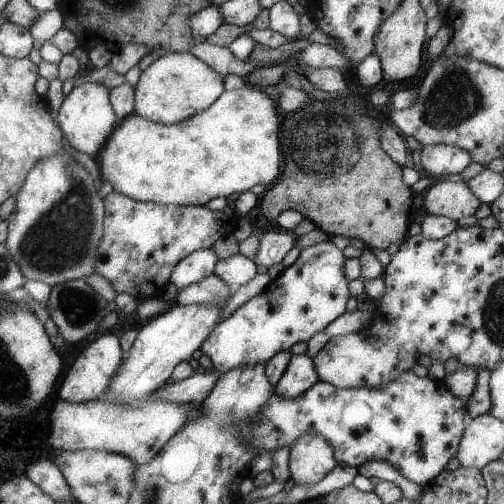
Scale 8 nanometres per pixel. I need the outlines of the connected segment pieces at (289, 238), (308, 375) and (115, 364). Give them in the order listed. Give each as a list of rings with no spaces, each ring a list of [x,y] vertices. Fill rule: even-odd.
[[[268,230],[260,238],[260,246],[256,252],[255,263],[264,268],[276,266],[284,260],[284,256],[297,244],[297,238],[292,235],[292,231]]]
[[[307,354],[292,355],[274,391],[280,398],[290,400],[290,398],[296,398],[296,396],[304,394],[318,381],[320,381],[320,378],[318,378],[313,358],[310,358]]]
[[[102,334],[100,338],[90,342],[84,350],[78,353],[74,364],[69,366],[70,369],[58,388],[58,397],[68,402],[88,402],[88,400],[104,398],[108,386],[112,384],[112,378],[120,372],[122,349],[118,334]]]

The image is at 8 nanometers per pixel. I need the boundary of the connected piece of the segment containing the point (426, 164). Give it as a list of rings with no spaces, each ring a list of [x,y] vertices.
[[[445,144],[425,145],[421,149],[424,174],[433,181],[446,175],[460,174],[472,162],[470,152]]]

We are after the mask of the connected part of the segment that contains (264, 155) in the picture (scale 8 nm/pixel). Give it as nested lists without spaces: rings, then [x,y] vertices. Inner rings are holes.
[[[247,84],[224,91],[210,108],[174,124],[157,123],[135,112],[118,122],[111,138],[96,156],[100,176],[112,184],[114,192],[138,202],[160,205],[206,205],[213,198],[228,198],[263,184],[272,185],[280,176],[280,142],[278,142],[276,104],[266,98],[264,89],[252,90]]]

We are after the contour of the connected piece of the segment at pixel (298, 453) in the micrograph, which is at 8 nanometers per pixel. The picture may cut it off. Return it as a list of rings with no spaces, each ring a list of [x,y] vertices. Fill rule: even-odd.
[[[314,432],[300,436],[289,448],[290,478],[298,486],[318,484],[338,464],[331,444]]]

